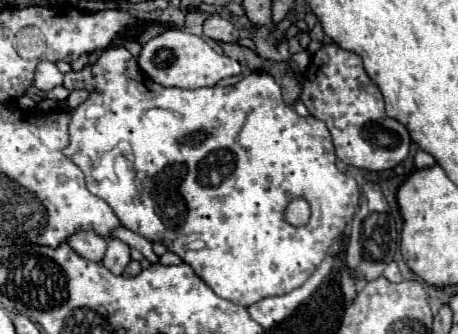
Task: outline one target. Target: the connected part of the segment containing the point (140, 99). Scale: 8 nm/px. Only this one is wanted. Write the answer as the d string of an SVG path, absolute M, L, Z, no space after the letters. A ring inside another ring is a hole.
M107 47L107 49L105 49L105 51L103 51L103 53L101 53L101 57L99 57L99 59L97 59L97 61L95 61L95 63L93 63L93 65L85 65L85 67L83 67L83 69L81 69L81 71L69 71L69 73L65 73L65 79L63 79L63 87L65 87L65 89L69 89L69 91L73 91L73 89L85 89L85 91L87 91L87 93L89 93L89 97L87 97L87 101L83 101L83 103L81 103L81 105L79 105L79 107L77 107L77 109L75 109L75 111L73 111L73 113L71 113L71 121L69 121L69 127L71 127L71 145L69 145L69 147L71 147L71 161L75 161L75 163L77 163L77 165L79 165L79 169L81 169L81 171L83 171L83 173L85 173L85 177L87 177L87 187L89 187L89 191L91 191L91 193L93 193L93 195L97 195L97 197L101 197L101 199L105 199L105 201L107 201L107 203L109 203L109 205L111 205L111 209L113 209L113 211L115 211L115 215L117 215L117 219L119 219L119 221L121 221L121 225L123 225L123 227L127 227L127 229L129 229L129 231L133 231L133 233L139 233L139 235L141 235L141 237L145 237L145 239L149 239L149 241L151 241L151 243L163 243L163 245L165 245L165 247L167 247L167 249L169 249L169 251L173 251L173 253L175 253L175 255L179 255L179 257L181 257L181 259L183 259L183 261L185 261L185 263L189 263L189 265L191 265L191 267L193 267L193 269L195 269L195 273L199 273L199 277L203 277L203 281L207 281L207 285L211 285L211 289L215 289L215 293L217 293L217 295L219 295L219 297L223 297L223 299L227 299L227 301L231 301L231 303L237 303L237 305L243 305L243 307L249 307L249 305L253 305L253 303L255 303L255 301L261 301L261 299L263 299L263 297L271 297L271 295L283 295L283 293L289 293L289 291L291 291L291 289L297 289L297 287L299 287L299 285L303 285L303 283L305 283L305 281L307 281L307 279L309 279L309 277L311 277L311 275L313 275L313 273L315 273L315 269L317 269L317 267L319 267L319 265L321 265L321 261L323 261L323 259L325 259L325 255L327 255L327 251L329 251L329 247L331 247L331 245L333 245L333 241L335 241L335 237L339 237L339 235L341 235L341 233L343 233L343 231L345 231L345 227L347 227L347 223L349 223L349 221L351 221L351 217L353 217L353 213L355 213L355 207L357 207L357 205L359 205L359 187L357 187L357 181L355 181L355 179L353 179L353 177L350 177L350 176L348 176L348 175L347 175L347 174L346 174L346 173L342 173L342 172L341 172L341 171L339 171L339 169L337 169L337 165L335 165L335 159L337 159L337 157L335 157L335 149L333 149L333 143L331 143L331 135L329 135L329 131L327 131L327 127L325 127L325 123L323 123L323 121L319 121L319 119L315 119L315 117L311 117L311 115L309 115L309 117L301 117L301 115L297 115L297 113L295 113L295 111L293 111L293 109L291 109L291 107L287 107L287 105L285 105L285 103L283 103L283 99L281 99L281 89L279 89L279 85L277 85L277 83L275 83L275 79L273 79L273 77L271 77L271 75L267 75L267 73L249 73L249 75L247 75L247 77L243 77L243 79L241 79L241 81L239 81L239 83L237 83L237 85L231 85L231 87L221 87L221 85L215 85L215 87L201 87L201 89L177 89L177 87L161 87L161 85L157 85L157 83L153 83L153 81L151 81L151 79L147 79L147 77L145 77L145 75L143 75L143 71L141 71L141 69L139 69L139 65L137 65L137 61L135 61L135 59L133 59L133 55L131 55L131 53L129 53L129 51L127 51L127 49L125 49L125 47ZM121 141L125 141L125 143L127 143L127 147L129 147L129 149L131 149L131 155L129 155L129 159L125 159L125 163L127 163L127 173L121 173L121 175L117 175L117 173L111 173L111 175L107 175L107 169L109 169L109 165L103 165L103 161L99 161L99 159L101 159L101 157L103 157L103 155L107 155L107 153L111 153L111 151L115 151L115 149L117 149L117 147L119 147L119 143L121 143ZM291 197L305 197L305 199L307 199L307 201L309 201L309 203L311 203L311 229L295 229L295 227L291 227L291 225L287 225L287 223L285 223L285 219L283 219L283 211L285 211L285 207L287 207L287 201L289 201L289 199L291 199ZM195 241L201 241L201 243L203 243L203 249L193 249L193 247L191 247L191 245L193 245L193 243L195 243Z

